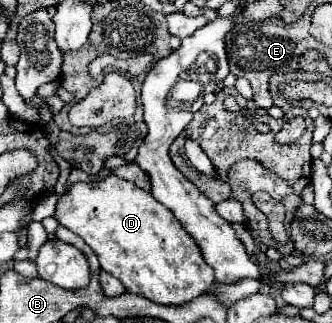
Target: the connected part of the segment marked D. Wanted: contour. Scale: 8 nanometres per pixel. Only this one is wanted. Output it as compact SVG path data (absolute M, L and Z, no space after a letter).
M109 175L101 181L75 183L67 193L59 197L55 217L63 227L79 235L95 251L101 269L117 277L129 293L143 295L161 305L183 305L203 295L215 281L213 269L201 257L201 249L197 247L193 237L179 225L175 215L149 191L135 187L135 183L131 181Z

